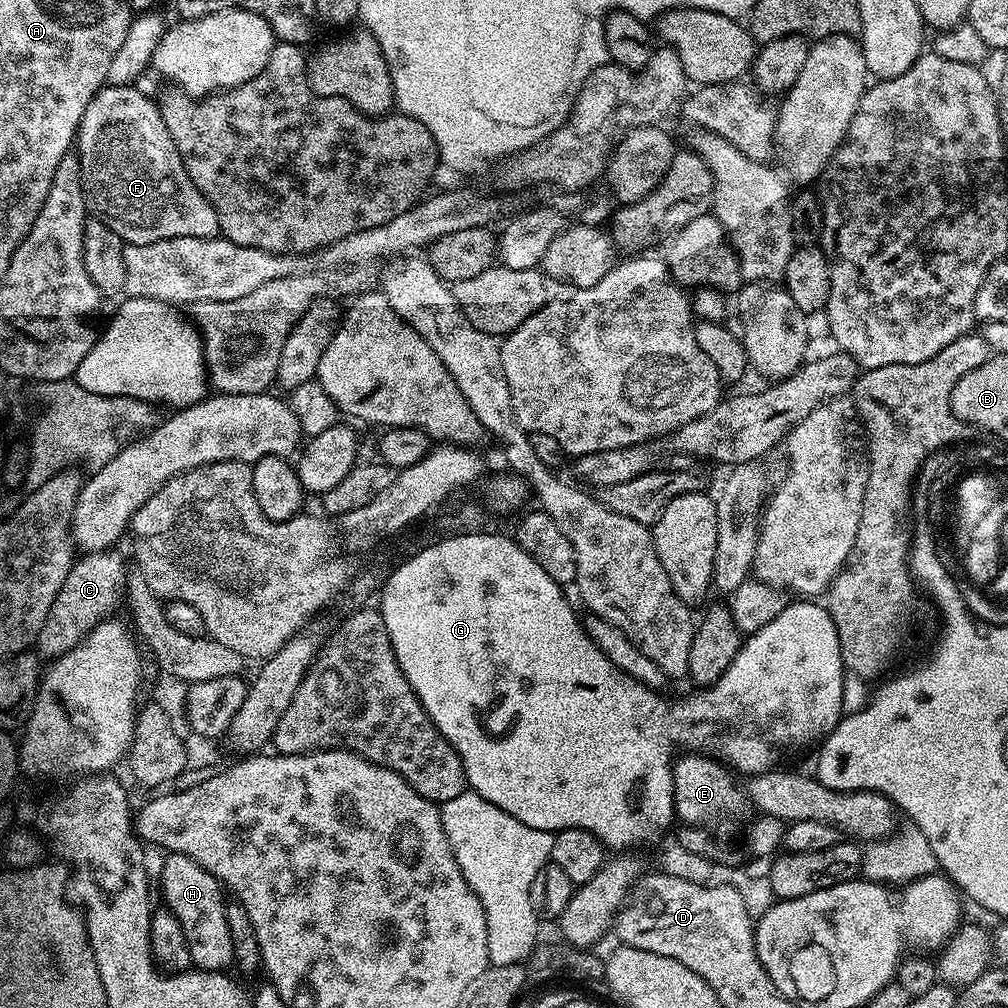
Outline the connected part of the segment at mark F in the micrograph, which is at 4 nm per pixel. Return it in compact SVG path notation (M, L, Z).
M108 84L101 88L99 92L96 92L90 106L86 106L86 114L82 114L80 130L76 133L74 144L78 149L80 158L79 180L82 182L82 190L84 191L84 204L95 219L106 222L106 226L110 226L110 230L114 230L114 234L118 234L125 244L149 244L150 242L158 242L175 236L206 238L219 233L220 227L218 226L216 212L210 206L207 198L196 189L190 174L185 170L180 151L174 146L174 138L170 138L170 130L166 130L166 122L162 122L159 103L153 97L151 100L146 93L139 92L136 86L132 84Z

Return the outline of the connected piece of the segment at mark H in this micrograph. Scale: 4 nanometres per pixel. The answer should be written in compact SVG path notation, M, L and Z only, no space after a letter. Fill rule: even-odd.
M172 854L167 858L169 860L160 872L160 888L164 891L165 900L163 903L184 927L193 965L205 972L224 972L228 967L231 969L234 964L234 946L230 938L230 926L226 926L226 896L220 881L188 856Z

